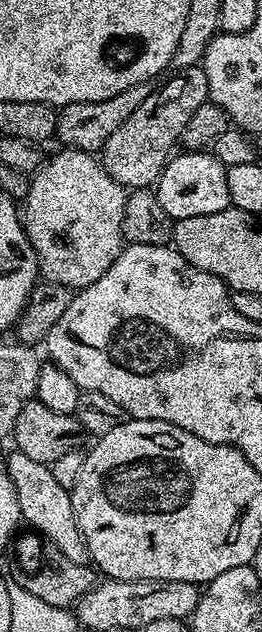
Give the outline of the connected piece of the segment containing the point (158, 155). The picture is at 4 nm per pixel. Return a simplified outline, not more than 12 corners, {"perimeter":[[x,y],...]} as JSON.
{"perimeter":[[201,64],[151,91],[108,135],[116,183],[150,189],[208,100]]}

